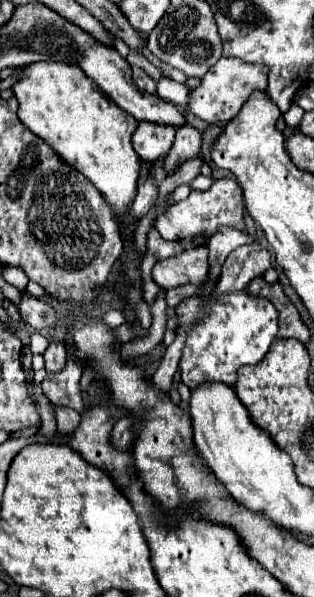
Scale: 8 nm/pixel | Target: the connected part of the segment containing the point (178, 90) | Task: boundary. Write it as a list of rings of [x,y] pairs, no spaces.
[[[160,79],[158,81],[158,97],[166,99],[168,103],[174,103],[174,105],[182,105],[186,107],[190,103],[190,89],[186,85],[180,85],[172,79]]]

